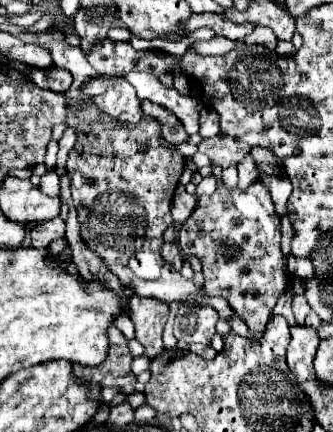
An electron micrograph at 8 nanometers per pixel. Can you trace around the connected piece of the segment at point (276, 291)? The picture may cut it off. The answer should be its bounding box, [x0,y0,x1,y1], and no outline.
[178,180,288,332]

